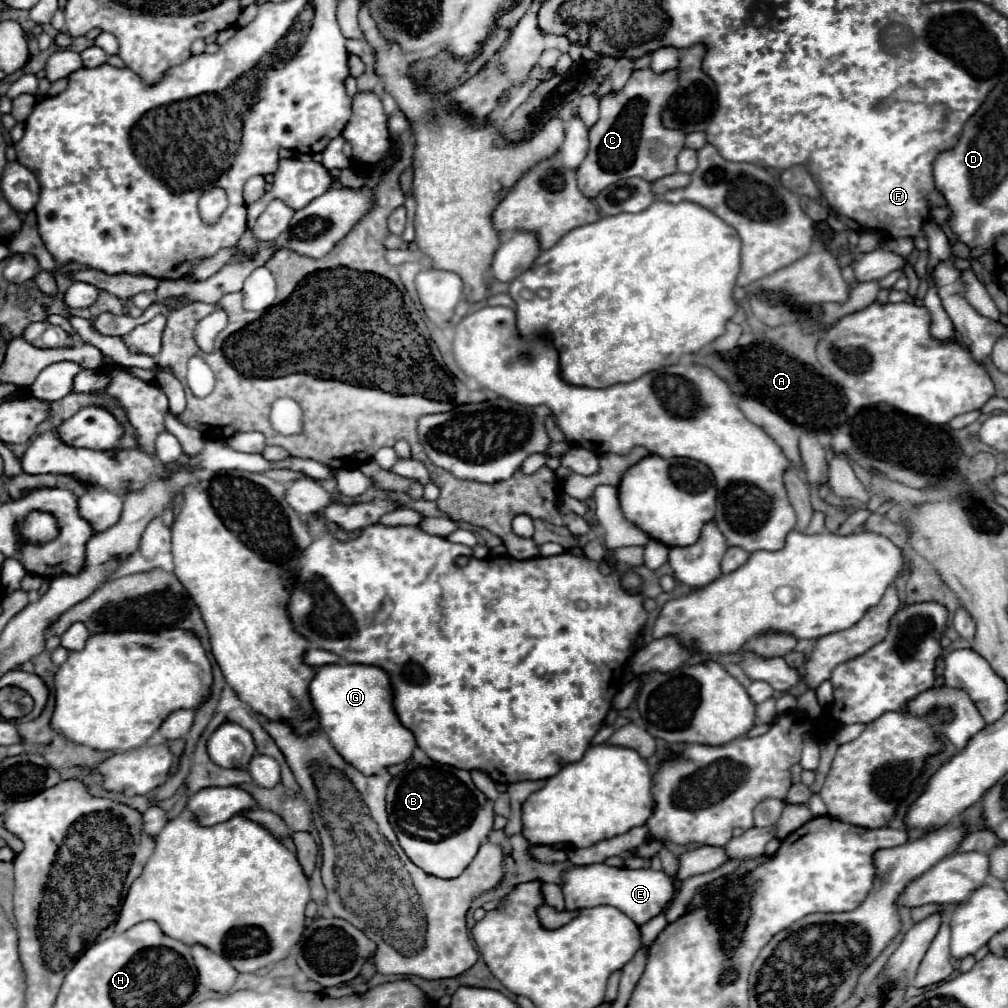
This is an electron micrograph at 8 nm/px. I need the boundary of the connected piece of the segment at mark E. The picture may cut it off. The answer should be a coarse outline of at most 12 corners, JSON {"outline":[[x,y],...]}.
{"outline":[[662,869],[562,871],[566,909],[612,905],[636,925],[674,895]]}

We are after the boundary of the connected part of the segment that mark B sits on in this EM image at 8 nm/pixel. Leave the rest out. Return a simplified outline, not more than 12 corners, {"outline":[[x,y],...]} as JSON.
{"outline":[[410,759],[386,795],[414,865],[454,879],[494,823],[470,773]]}

